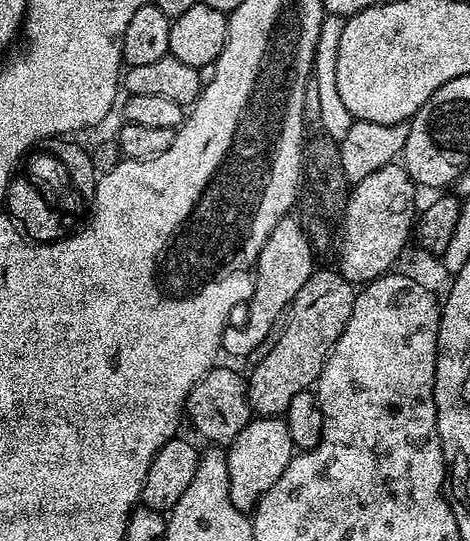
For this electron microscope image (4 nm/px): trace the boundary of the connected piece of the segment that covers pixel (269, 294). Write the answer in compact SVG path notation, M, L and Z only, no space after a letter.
M295 215L284 216L278 222L278 226L270 230L266 246L262 246L262 254L258 254L256 259L254 269L256 285L252 291L252 299L246 304L248 317L245 318L241 328L225 327L224 337L220 343L225 353L229 352L232 356L248 356L255 348L265 347L266 341L273 335L274 329L287 313L292 299L296 297L298 290L302 290L302 286L306 286L306 282L313 274L312 248L314 248L313 241L309 240L304 227L300 225Z

